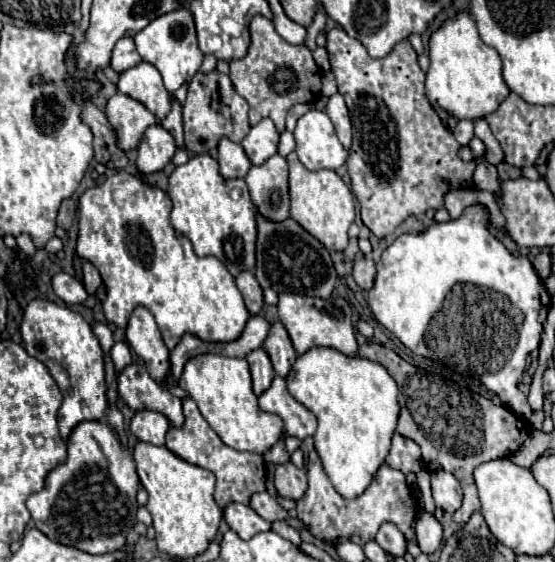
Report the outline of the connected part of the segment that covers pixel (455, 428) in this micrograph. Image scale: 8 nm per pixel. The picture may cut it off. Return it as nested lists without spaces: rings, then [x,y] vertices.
[[[363,343],[359,347],[359,355],[383,363],[383,367],[387,367],[389,375],[395,379],[401,405],[397,433],[413,439],[421,447],[423,463],[427,467],[443,467],[445,471],[455,473],[465,489],[465,505],[453,517],[459,523],[467,523],[469,517],[481,509],[477,487],[473,485],[473,469],[483,461],[509,457],[511,453],[515,453],[529,435],[527,423],[523,419],[517,421],[517,417],[503,405],[493,405],[489,399],[477,393],[467,393],[463,399],[463,393],[455,383],[447,383],[445,379],[441,379],[439,383],[433,375],[409,365],[395,351],[379,343]]]

